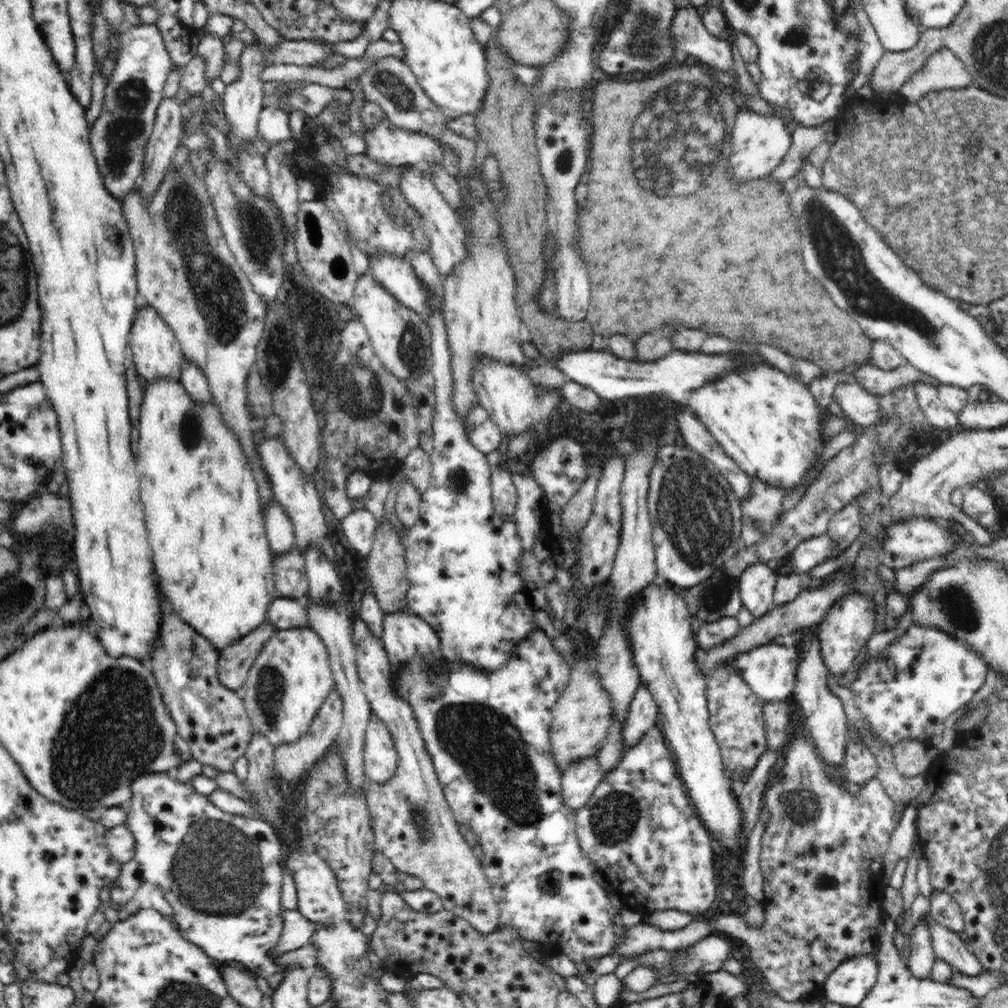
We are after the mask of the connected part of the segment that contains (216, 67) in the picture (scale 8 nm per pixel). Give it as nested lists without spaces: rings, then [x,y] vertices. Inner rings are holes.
[[[200,30],[200,40],[197,46],[197,56],[201,56],[206,63],[205,79],[207,84],[220,77],[224,68],[224,42],[222,37],[215,36],[206,30]]]

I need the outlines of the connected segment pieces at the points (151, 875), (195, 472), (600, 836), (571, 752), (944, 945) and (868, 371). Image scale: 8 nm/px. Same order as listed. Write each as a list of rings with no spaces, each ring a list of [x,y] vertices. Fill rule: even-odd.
[[[166,773],[146,774],[146,776],[136,778],[131,789],[132,794],[130,800],[127,802],[127,809],[130,811],[128,811],[125,825],[126,828],[129,828],[131,834],[134,834],[136,852],[134,852],[134,857],[128,862],[121,863],[120,874],[110,886],[110,900],[108,902],[110,906],[119,912],[122,906],[130,902],[134,891],[143,882],[160,886],[166,902],[172,906],[173,914],[171,914],[170,918],[175,920],[177,929],[188,942],[193,942],[196,946],[202,948],[214,960],[236,964],[241,968],[252,970],[256,976],[264,977],[273,990],[278,989],[283,982],[284,974],[286,974],[286,967],[278,967],[276,958],[279,958],[279,956],[270,955],[270,950],[276,948],[276,944],[280,940],[280,934],[282,934],[282,926],[284,926],[284,917],[280,914],[282,914],[282,910],[285,910],[285,908],[282,906],[280,890],[282,890],[282,876],[285,873],[284,860],[286,849],[275,833],[275,830],[267,822],[258,817],[246,818],[241,814],[232,814],[220,810],[206,795],[198,793],[198,790],[194,789],[190,783],[172,780]]]
[[[158,378],[154,382],[148,382],[145,392],[142,393],[143,400],[140,408],[138,424],[138,454],[135,456],[135,467],[140,483],[140,496],[145,513],[145,525],[148,540],[153,550],[153,570],[157,577],[157,584],[161,587],[163,596],[171,603],[173,611],[198,634],[209,640],[218,651],[228,648],[236,640],[244,638],[248,632],[258,628],[260,624],[268,622],[266,614],[270,608],[270,602],[274,600],[275,582],[274,571],[272,571],[271,550],[265,531],[263,510],[256,484],[247,455],[243,453],[242,447],[235,434],[223,424],[222,413],[213,402],[194,402],[187,393],[180,380]]]
[[[655,724],[636,746],[625,752],[617,768],[604,775],[590,800],[575,811],[576,835],[582,852],[594,869],[604,874],[624,906],[643,916],[666,909],[677,909],[692,916],[703,915],[712,908],[720,891],[711,834],[698,818],[676,769],[675,757],[659,724]]]
[[[582,655],[570,664],[570,678],[551,711],[553,722],[549,729],[552,756],[562,774],[576,760],[595,756],[610,732],[610,725],[614,724],[612,700],[593,672],[592,661]]]
[[[928,913],[922,917],[927,920],[932,948],[938,958],[945,960],[953,970],[958,970],[966,976],[978,976],[988,971],[980,963],[980,959],[970,951],[961,934],[942,926]]]
[[[907,362],[890,371],[882,370],[868,363],[856,366],[852,377],[869,393],[877,396],[885,395],[892,389],[913,384],[914,382],[923,382],[930,386],[940,384],[934,377],[915,369],[914,366]]]

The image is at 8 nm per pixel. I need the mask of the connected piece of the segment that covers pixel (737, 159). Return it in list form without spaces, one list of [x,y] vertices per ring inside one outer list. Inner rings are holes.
[[[750,110],[735,114],[731,132],[731,151],[727,164],[730,180],[756,180],[771,172],[782,162],[792,144],[792,131],[777,116],[766,116]]]

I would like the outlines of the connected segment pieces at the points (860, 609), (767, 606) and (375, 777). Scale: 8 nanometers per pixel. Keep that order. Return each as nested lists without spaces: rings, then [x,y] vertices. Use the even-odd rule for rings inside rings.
[[[852,591],[844,594],[839,599],[835,599],[826,618],[823,618],[815,629],[825,665],[830,674],[840,677],[848,670],[853,670],[852,664],[854,664],[856,656],[862,652],[867,640],[876,632],[876,605],[870,597],[860,593]]]
[[[752,564],[748,566],[738,580],[740,599],[757,619],[773,609],[776,604],[773,594],[777,583],[776,570],[772,570],[766,564]]]
[[[372,714],[365,731],[363,757],[365,774],[377,785],[386,784],[396,776],[398,754],[386,724]]]

